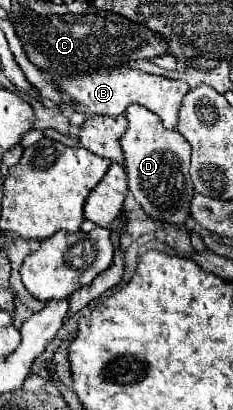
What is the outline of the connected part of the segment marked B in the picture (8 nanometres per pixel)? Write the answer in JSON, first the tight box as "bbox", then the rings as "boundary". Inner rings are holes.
{"bbox":[56,67,190,129],"boundary":[[[116,67],[116,69],[106,69],[106,71],[94,71],[78,77],[68,77],[68,79],[56,79],[56,85],[60,87],[62,93],[66,93],[76,109],[84,107],[86,113],[90,115],[122,115],[128,105],[138,103],[152,113],[156,113],[166,129],[174,129],[178,123],[178,109],[184,99],[184,95],[190,91],[188,83],[184,81],[174,81],[168,77],[158,77],[158,75],[148,75],[138,69],[128,69],[128,67]]]}

